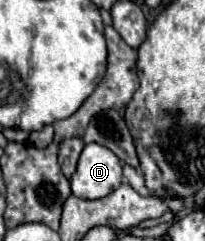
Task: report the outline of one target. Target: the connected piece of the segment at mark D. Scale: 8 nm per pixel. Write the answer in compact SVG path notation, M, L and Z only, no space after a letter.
M87 144L81 152L75 174L71 176L71 190L77 198L103 198L121 186L121 168L119 158L111 150L105 150L101 144Z

